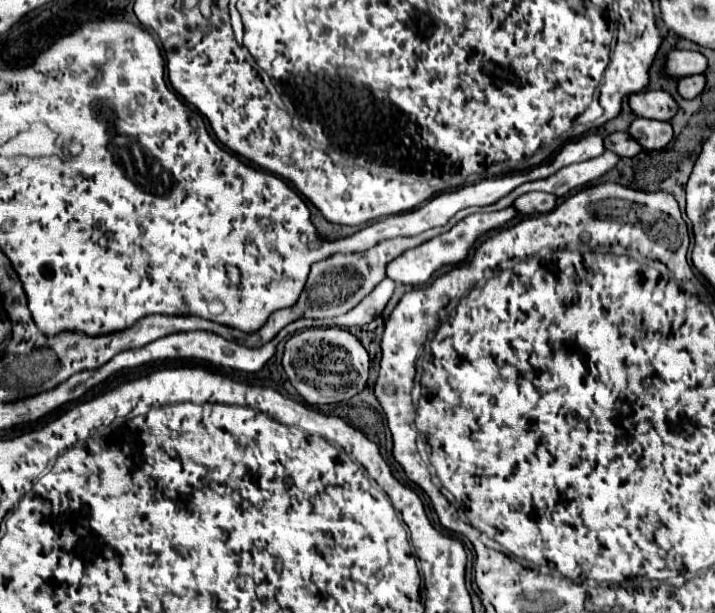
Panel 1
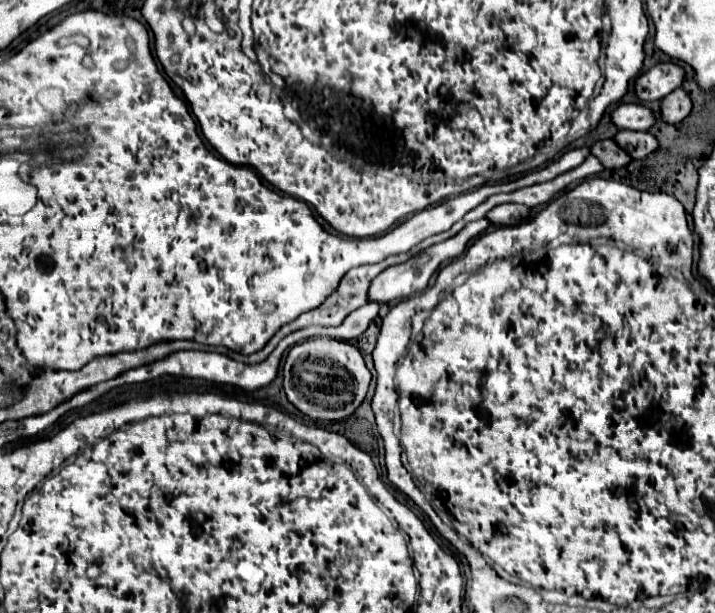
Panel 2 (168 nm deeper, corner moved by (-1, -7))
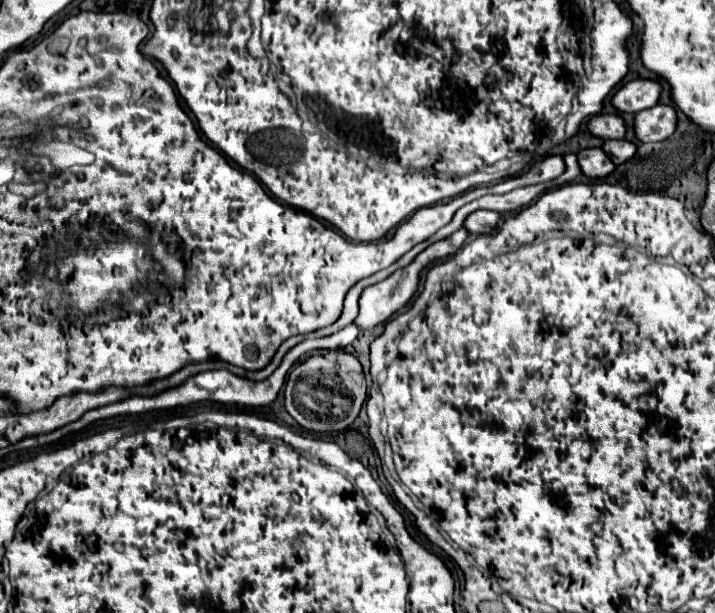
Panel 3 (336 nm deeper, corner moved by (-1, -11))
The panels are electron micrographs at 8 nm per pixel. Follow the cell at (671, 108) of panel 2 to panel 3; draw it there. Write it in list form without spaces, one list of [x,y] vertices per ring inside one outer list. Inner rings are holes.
[[[657,104],[635,116],[635,134],[641,142],[661,142],[677,128],[677,110],[673,106]]]

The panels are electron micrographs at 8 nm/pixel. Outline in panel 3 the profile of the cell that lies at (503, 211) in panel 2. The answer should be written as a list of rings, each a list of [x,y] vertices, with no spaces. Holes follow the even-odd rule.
[[[477,210],[477,212],[473,212],[473,214],[467,216],[465,228],[471,234],[491,234],[501,220],[503,220],[503,216],[499,212],[493,212],[493,210]]]

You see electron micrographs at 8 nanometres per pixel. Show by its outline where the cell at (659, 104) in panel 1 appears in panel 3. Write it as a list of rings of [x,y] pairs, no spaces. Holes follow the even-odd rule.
[[[597,114],[589,120],[589,130],[593,136],[603,140],[607,138],[625,138],[627,126],[619,114]]]

